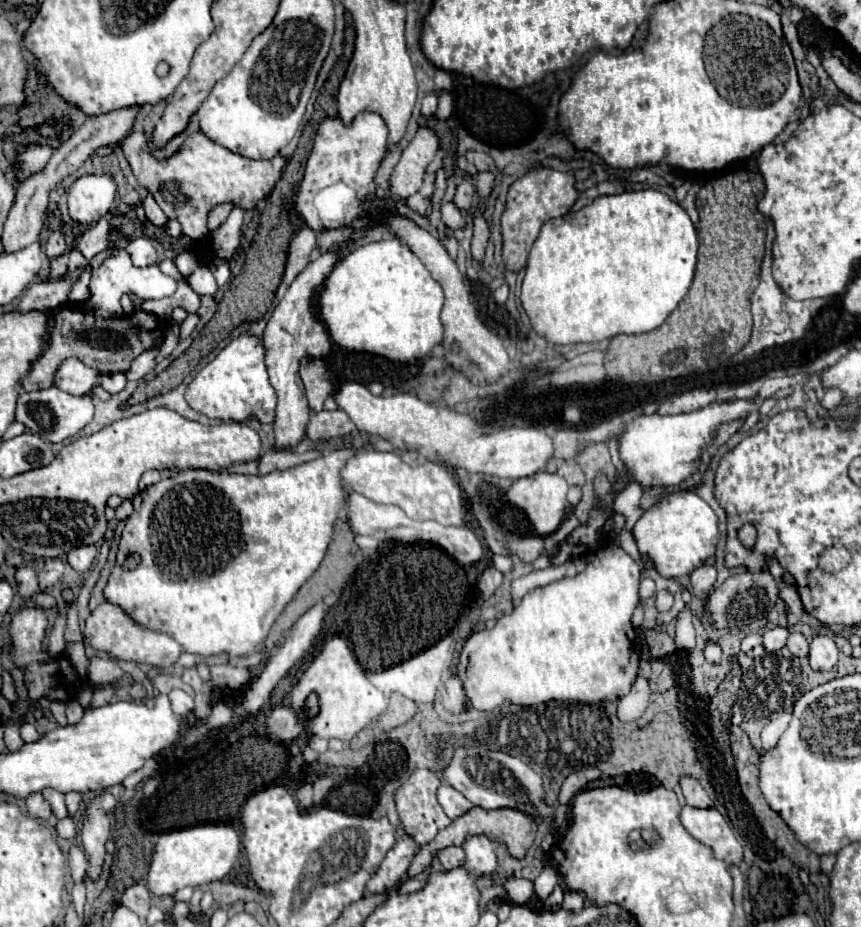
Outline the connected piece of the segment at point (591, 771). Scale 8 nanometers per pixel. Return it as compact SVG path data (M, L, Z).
M592 766L582 768L582 770L578 770L578 772L572 772L572 774L564 780L564 784L562 784L562 788L560 788L558 802L560 802L560 804L570 804L570 800L572 800L588 782L592 782L592 780L596 780L596 778L600 778L600 770L598 770L598 768L592 768Z

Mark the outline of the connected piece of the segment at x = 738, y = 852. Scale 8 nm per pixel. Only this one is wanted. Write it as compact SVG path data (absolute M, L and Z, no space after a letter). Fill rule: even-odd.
M684 806L680 820L692 838L712 850L714 858L724 860L726 864L742 864L742 846L716 808L698 810L692 806Z

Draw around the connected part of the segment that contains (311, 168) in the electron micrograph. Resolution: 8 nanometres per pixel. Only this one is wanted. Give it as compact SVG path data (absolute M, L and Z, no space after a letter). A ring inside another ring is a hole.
M360 112L350 124L344 124L340 116L328 116L320 122L314 136L314 148L306 162L304 178L298 186L298 196L290 206L290 216L298 216L304 226L314 232L350 228L352 222L364 216L364 202L376 202L376 172L388 152L388 126L376 112ZM324 194L330 200L340 200L346 208L342 214L324 214Z

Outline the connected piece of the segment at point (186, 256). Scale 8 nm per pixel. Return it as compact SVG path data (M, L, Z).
M182 252L182 254L178 254L174 262L176 262L176 266L178 266L178 270L180 270L182 276L188 276L188 274L198 266L198 260L196 260L196 256L194 256L192 252Z

